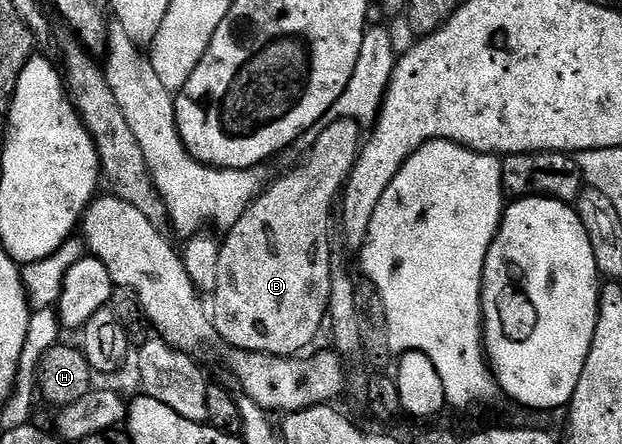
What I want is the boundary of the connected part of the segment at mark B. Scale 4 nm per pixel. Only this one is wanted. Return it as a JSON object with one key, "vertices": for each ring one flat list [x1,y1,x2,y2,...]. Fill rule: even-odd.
{"vertices":[[340,119,331,127,326,129,322,137,319,137,314,149,299,165,291,168,289,175,284,175,280,180,273,182,271,186,264,190,258,198,246,209,246,213,232,227,227,228,220,245,220,256,218,257,218,285,214,292,216,304,210,307,210,318,216,325,216,334,222,340,225,339,229,348,237,351,257,351,263,355,278,355,281,357,296,357,307,352,312,342,316,339,316,334,320,331,320,326,325,326,328,319,328,302,330,301,330,277,332,276,332,253,334,244,328,236,328,226,332,223,332,202,341,198,344,184,347,183,350,173,354,169,357,159,362,150,362,128,353,119]]}

